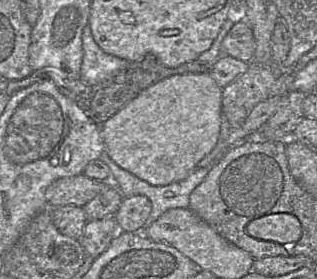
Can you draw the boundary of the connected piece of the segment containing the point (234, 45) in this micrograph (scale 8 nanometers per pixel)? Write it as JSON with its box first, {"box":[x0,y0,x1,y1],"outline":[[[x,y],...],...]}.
{"box":[221,19,255,62],"outline":[[[237,19],[221,44],[221,53],[236,59],[252,62],[255,52],[253,31],[245,19]]]}

